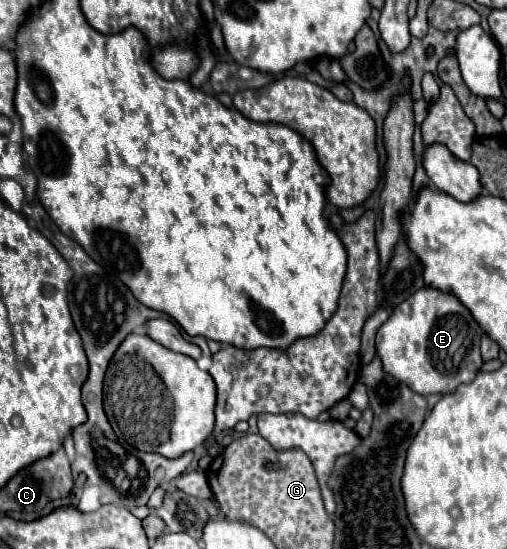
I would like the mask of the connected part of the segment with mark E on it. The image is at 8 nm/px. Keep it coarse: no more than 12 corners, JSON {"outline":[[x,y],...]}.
{"outline":[[422,288],[376,334],[388,374],[452,394],[482,368],[482,328]]}

